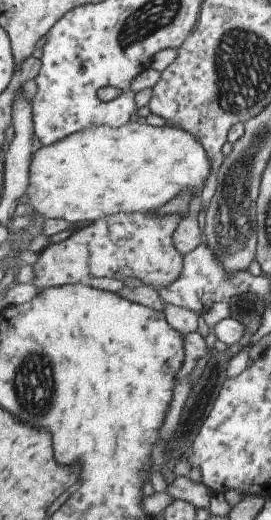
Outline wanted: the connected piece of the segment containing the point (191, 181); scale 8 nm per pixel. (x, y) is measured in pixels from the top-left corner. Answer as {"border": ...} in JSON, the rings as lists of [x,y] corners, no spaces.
{"border":[[[127,121],[119,127],[111,127],[108,125],[89,126],[85,130],[76,131],[74,134],[68,135],[66,138],[49,144],[48,146],[41,146],[39,149],[31,152],[30,162],[28,163],[28,182],[25,188],[24,194],[27,197],[27,203],[25,204],[27,210],[32,210],[32,213],[37,213],[45,219],[60,219],[65,220],[67,223],[89,223],[89,221],[95,221],[106,215],[115,215],[118,213],[129,212],[149,212],[151,210],[157,210],[160,205],[169,201],[174,195],[177,195],[179,191],[185,189],[193,189],[194,195],[191,197],[192,203],[196,203],[203,183],[209,175],[209,163],[205,159],[205,152],[202,148],[201,141],[197,143],[189,132],[185,132],[175,128],[169,128],[166,126],[156,127],[150,126],[144,123],[137,123],[137,121]]]}

